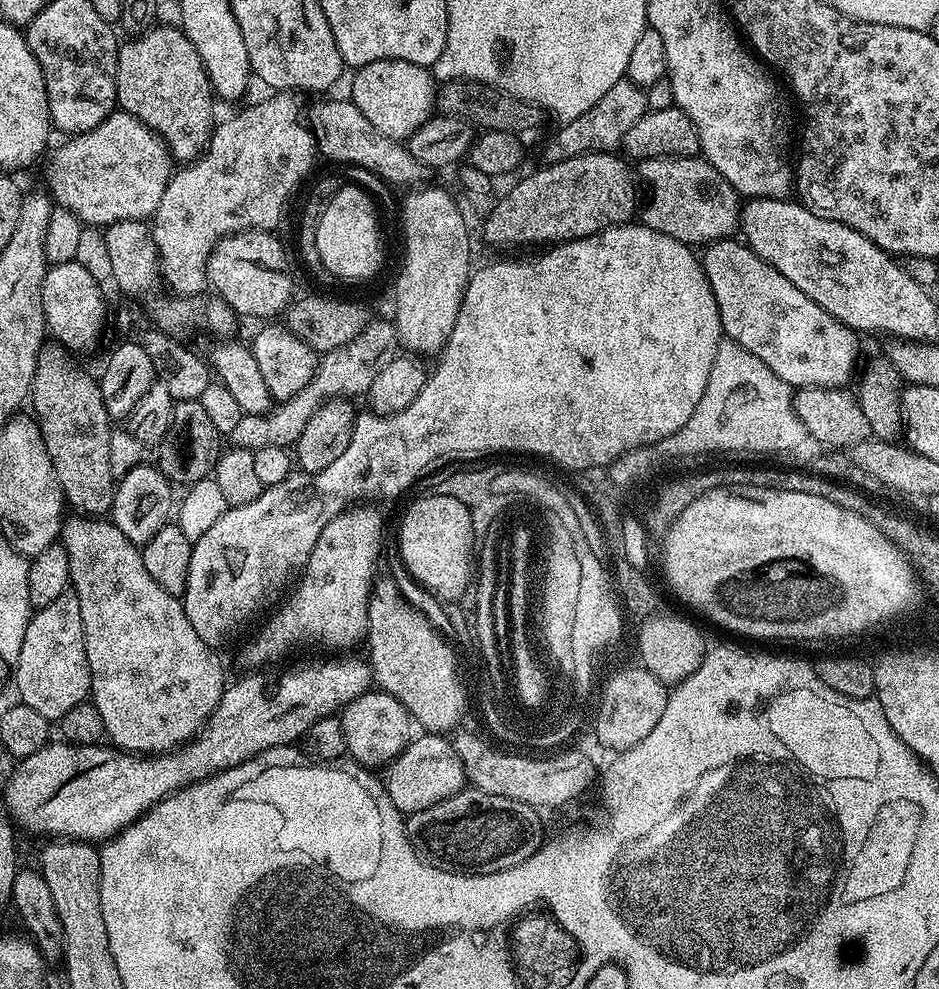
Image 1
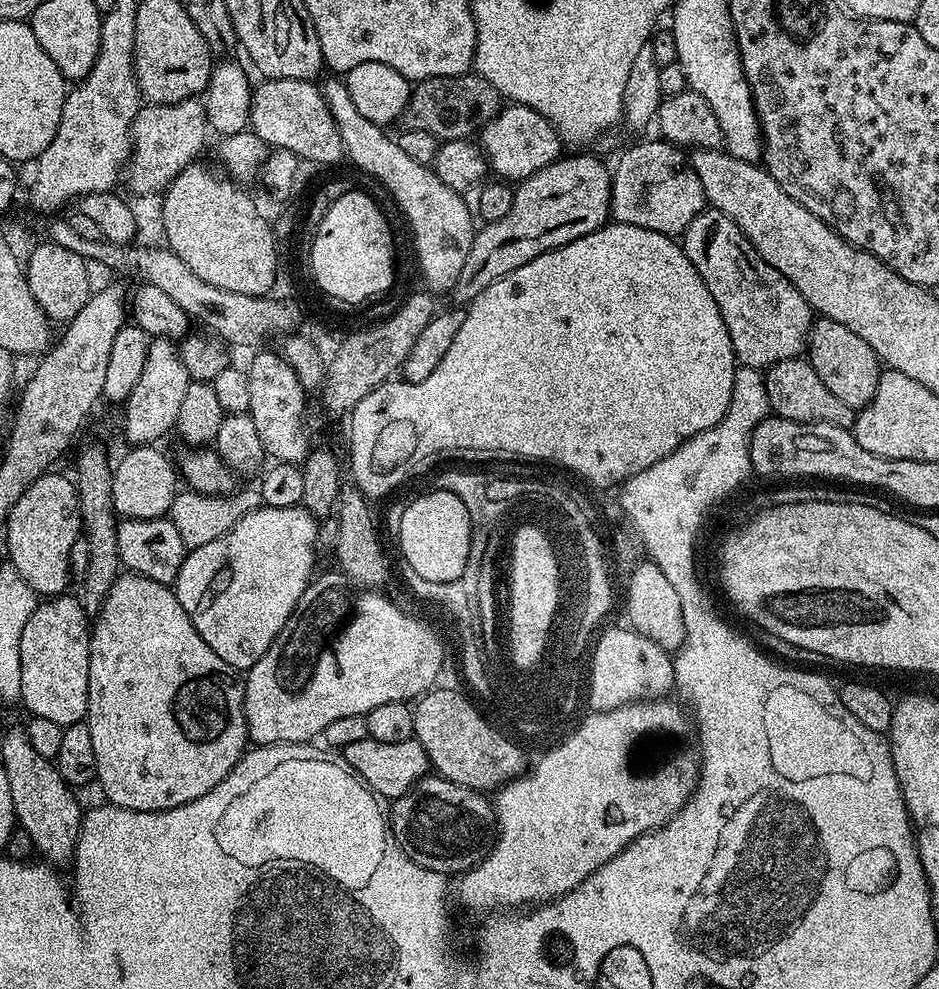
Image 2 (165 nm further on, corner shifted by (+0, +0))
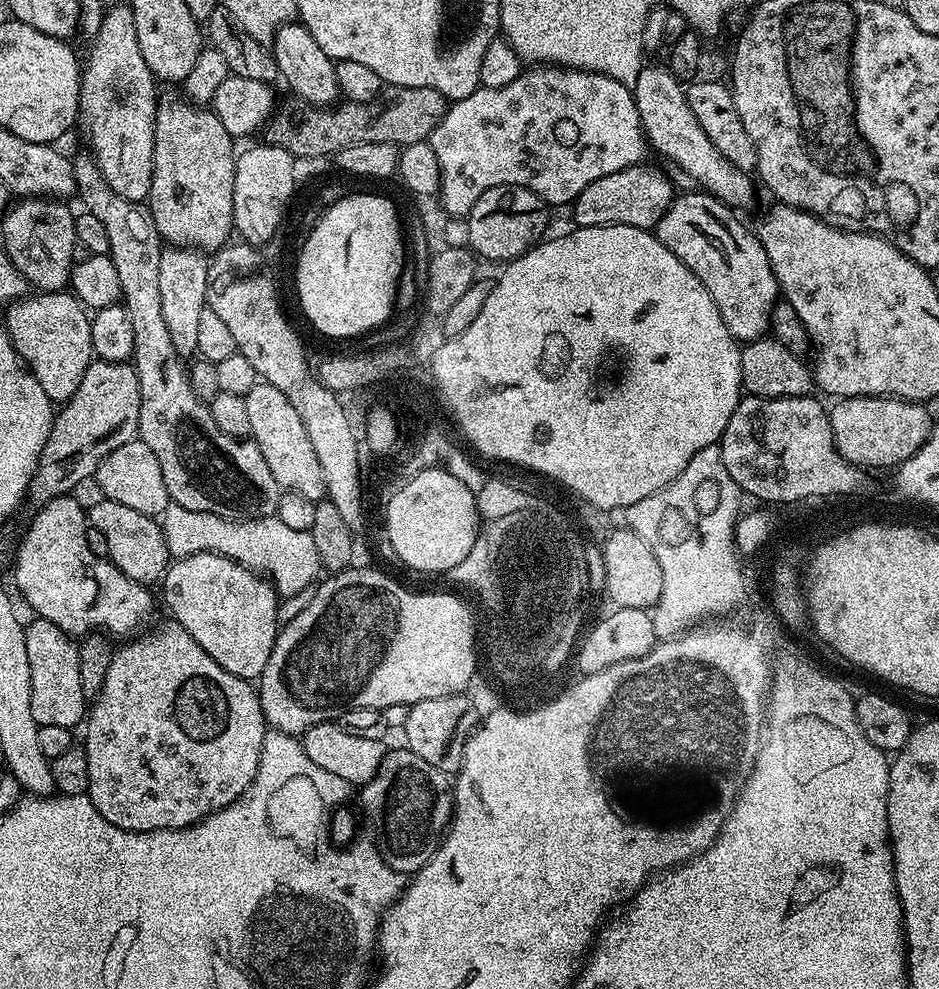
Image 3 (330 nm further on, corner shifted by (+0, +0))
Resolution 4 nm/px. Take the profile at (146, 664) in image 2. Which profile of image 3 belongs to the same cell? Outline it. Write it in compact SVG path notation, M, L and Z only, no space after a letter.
M171 618L165 620L165 624L158 625L159 623L157 623L155 626L149 627L139 638L132 638L121 643L124 645L113 651L110 671L106 673L106 686L102 686L100 695L96 697L86 716L88 737L82 741L86 763L90 766L90 786L86 795L94 802L98 814L102 814L102 818L106 818L106 822L114 822L114 826L127 832L189 828L192 824L205 820L210 814L230 806L235 800L239 800L240 796L254 782L260 765L260 755L264 749L266 725L260 705L259 691L249 681L230 674L230 670L222 670L222 666L218 666L218 662L214 662L214 658L210 658L210 654L206 654L206 650L202 650L202 646L198 646L198 642L194 642L194 638L190 638L190 634L186 634L182 625L177 624Z

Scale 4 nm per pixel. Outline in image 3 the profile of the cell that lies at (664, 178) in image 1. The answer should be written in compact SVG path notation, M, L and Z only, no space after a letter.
M643 163L632 168L618 170L618 174L606 174L606 178L598 178L576 195L570 211L576 221L577 228L593 228L594 226L634 226L635 228L655 229L662 214L671 206L674 199L672 184L656 168L644 168Z

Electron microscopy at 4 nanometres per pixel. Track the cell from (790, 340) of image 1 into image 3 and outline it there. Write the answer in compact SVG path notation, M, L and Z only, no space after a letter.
M703 190L688 192L685 196L677 195L666 214L657 222L654 234L676 257L683 262L693 274L710 290L710 298L714 298L714 306L718 306L718 314L722 314L722 322L726 322L726 330L737 342L759 340L769 331L772 323L772 307L778 303L781 295L780 284L776 280L774 270L770 266L770 258L766 258L766 250L762 250L762 242L756 237L751 227L747 228L739 220L737 213L709 196Z

